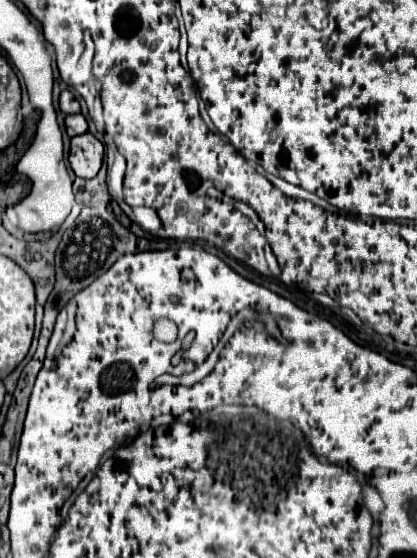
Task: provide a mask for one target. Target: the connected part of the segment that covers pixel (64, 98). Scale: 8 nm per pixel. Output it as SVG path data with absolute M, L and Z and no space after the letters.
M63 90L59 96L59 108L63 114L75 114L79 112L79 102L75 100L75 96L69 90Z

